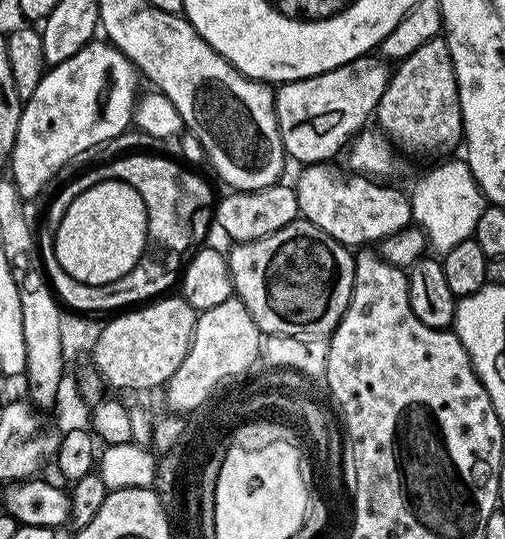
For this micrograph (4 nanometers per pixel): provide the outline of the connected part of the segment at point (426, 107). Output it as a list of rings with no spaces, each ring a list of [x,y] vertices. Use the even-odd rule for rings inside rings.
[[[444,40],[423,43],[392,70],[383,99],[379,99],[375,125],[394,146],[414,149],[417,153],[445,153],[463,137],[459,87],[451,51]]]

